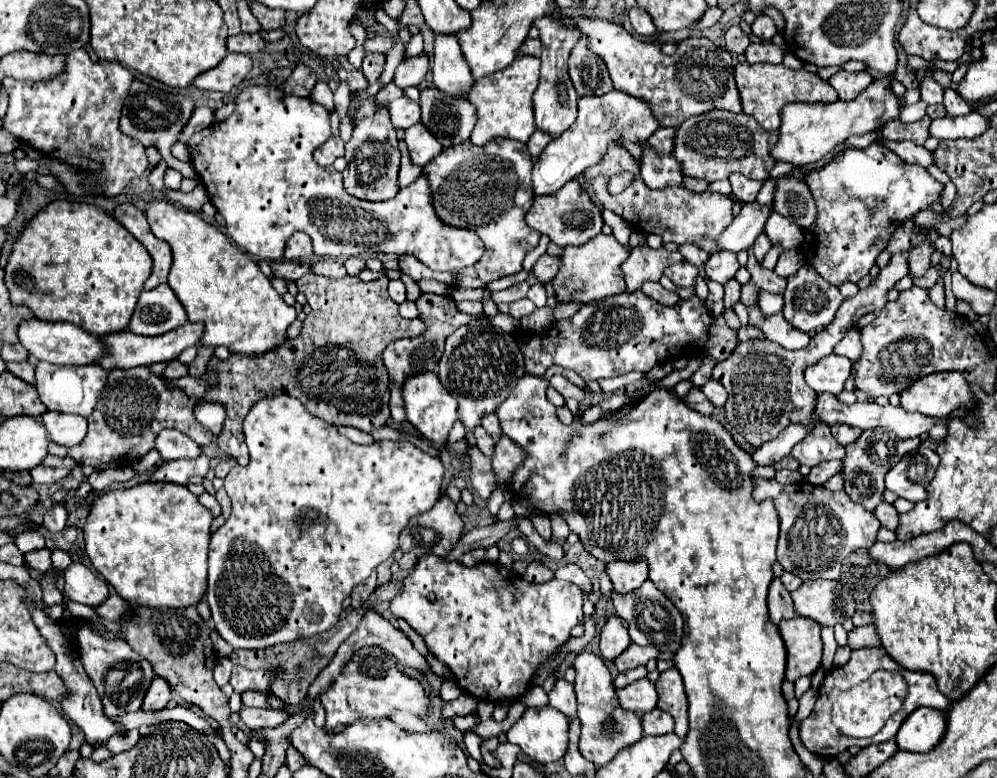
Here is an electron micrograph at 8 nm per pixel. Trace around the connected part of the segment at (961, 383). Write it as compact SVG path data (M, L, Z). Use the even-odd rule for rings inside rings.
M944 372L916 380L900 394L900 406L908 412L944 418L952 410L972 410L974 396L960 372Z

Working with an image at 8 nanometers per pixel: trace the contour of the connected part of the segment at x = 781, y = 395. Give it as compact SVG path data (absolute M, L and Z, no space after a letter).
M898 252L892 256L890 264L880 270L878 278L856 296L846 298L836 312L836 318L824 328L824 332L816 332L810 344L802 350L784 350L770 340L748 340L736 346L736 350L714 368L714 380L718 380L728 392L730 398L726 402L726 420L732 426L740 426L744 438L752 446L760 446L776 438L788 424L792 422L806 422L816 402L816 392L804 382L804 370L810 364L816 364L820 358L830 354L834 346L846 336L846 332L858 322L860 316L866 312L880 312L886 304L888 290L908 274L908 252Z

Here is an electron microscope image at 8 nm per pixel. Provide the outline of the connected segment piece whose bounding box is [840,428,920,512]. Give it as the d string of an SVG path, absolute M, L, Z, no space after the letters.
M864 430L856 444L846 446L846 456L842 460L842 476L844 476L844 492L852 496L852 500L860 502L866 510L874 512L874 508L884 500L884 476L886 472L900 462L900 458L920 446L920 438L900 440L890 430Z

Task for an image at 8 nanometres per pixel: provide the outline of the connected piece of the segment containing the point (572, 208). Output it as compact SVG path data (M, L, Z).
M572 180L572 182L568 182L568 186L562 186L556 194L536 196L532 208L526 214L526 224L530 228L538 230L540 234L546 234L554 244L564 248L570 244L580 246L580 244L592 240L594 236L598 236L604 220L602 220L602 212L592 202L588 192L580 186L580 182Z

